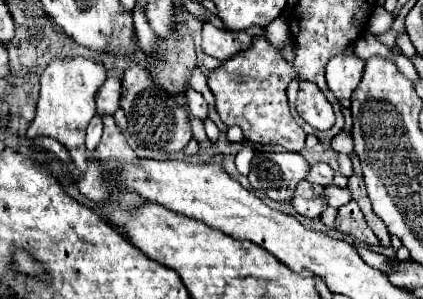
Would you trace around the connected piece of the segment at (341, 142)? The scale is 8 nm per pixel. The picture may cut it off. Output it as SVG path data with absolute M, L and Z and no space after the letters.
M340 131L334 139L332 139L332 149L334 151L342 151L342 153L352 153L354 145L352 145L352 137L346 131Z

